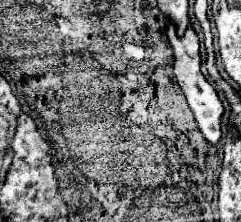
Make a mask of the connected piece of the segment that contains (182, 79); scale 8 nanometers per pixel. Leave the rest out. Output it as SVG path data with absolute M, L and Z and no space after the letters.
M166 21L166 35L168 35L168 41L174 49L174 75L176 75L176 81L178 85L182 87L184 95L186 95L186 101L194 113L194 119L200 127L200 131L204 133L206 141L210 141L210 145L216 145L220 141L220 119L222 119L222 103L218 99L218 93L216 89L208 83L208 79L202 75L200 71L200 45L198 45L198 37L194 33L192 27L188 27L184 31L182 37L176 35L176 25L172 21Z

